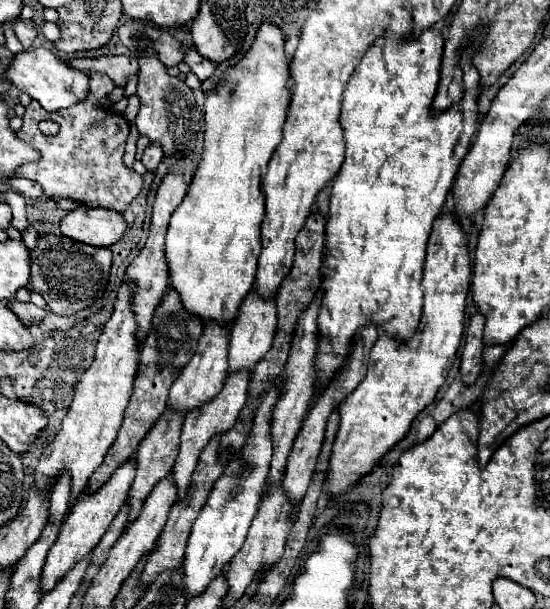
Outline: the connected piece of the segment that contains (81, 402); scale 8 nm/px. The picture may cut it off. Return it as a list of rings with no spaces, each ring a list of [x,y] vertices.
[[[125,278],[117,294],[115,310],[97,340],[95,358],[75,386],[75,396],[67,410],[67,416],[63,418],[61,430],[43,448],[43,454],[35,468],[35,482],[39,488],[51,486],[55,480],[55,472],[59,472],[61,468],[71,470],[71,502],[75,502],[77,494],[83,490],[89,476],[103,462],[103,456],[115,442],[115,436],[123,422],[123,412],[133,394],[135,376],[139,374],[141,346],[137,340],[137,318],[131,304],[131,290],[135,290],[135,284]]]

